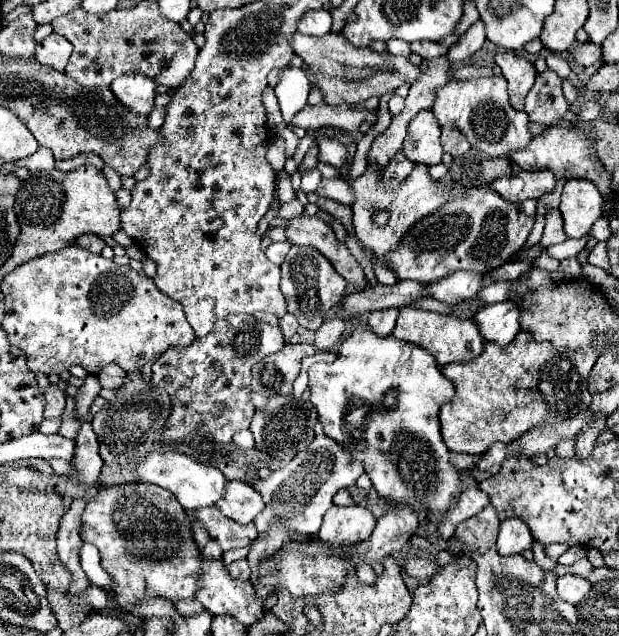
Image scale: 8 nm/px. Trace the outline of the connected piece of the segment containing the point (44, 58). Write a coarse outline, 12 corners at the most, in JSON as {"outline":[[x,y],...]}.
{"outline":[[57,33],[37,43],[35,59],[63,71],[73,47]]}

